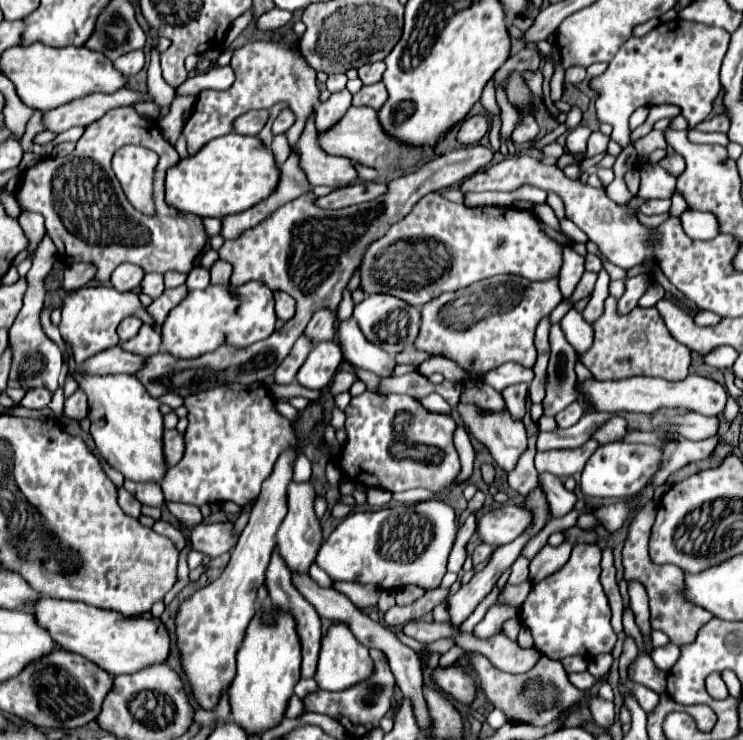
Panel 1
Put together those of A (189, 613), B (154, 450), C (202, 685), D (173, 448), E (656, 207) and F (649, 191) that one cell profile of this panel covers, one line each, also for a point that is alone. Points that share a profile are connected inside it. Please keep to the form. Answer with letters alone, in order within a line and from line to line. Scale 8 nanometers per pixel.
A C
B
D
E
F

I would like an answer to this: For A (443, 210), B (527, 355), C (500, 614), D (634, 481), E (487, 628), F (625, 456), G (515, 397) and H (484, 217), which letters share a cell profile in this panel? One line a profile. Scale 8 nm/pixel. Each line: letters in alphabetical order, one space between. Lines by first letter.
A H
B
C E
D F
G

